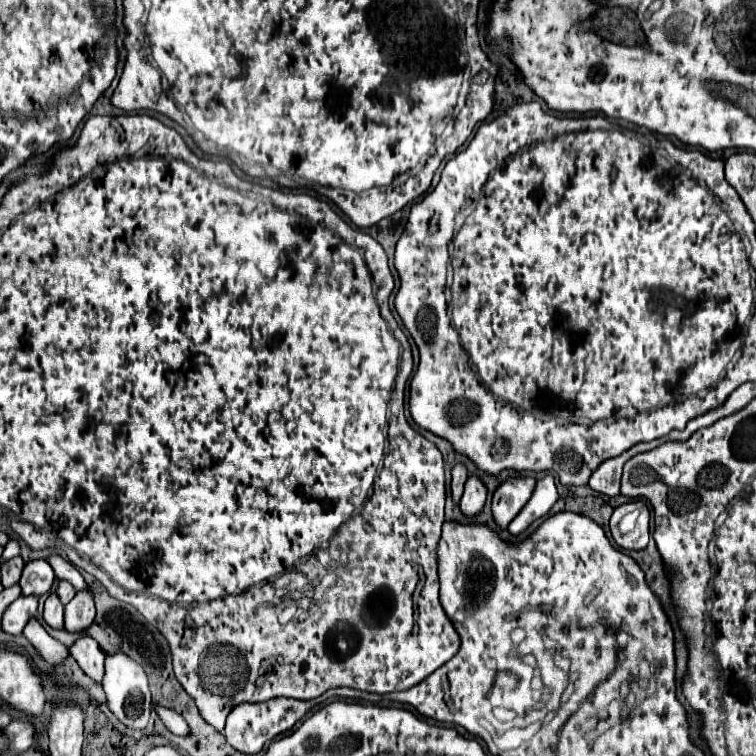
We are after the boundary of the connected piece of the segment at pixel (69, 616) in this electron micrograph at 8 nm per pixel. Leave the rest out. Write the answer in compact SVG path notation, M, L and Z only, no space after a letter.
M82 589L64 607L64 627L70 633L82 633L94 621L94 599L90 589Z

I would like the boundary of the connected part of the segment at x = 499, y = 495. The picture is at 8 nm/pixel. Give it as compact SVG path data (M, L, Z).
M514 475L498 485L492 499L492 513L500 527L508 527L510 521L520 513L520 509L528 503L534 485L536 479L528 475Z

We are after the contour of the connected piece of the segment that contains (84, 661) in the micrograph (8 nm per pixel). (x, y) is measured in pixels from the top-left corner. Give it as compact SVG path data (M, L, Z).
M82 635L74 641L72 647L68 647L68 653L78 661L78 665L82 667L82 671L92 677L96 683L102 681L102 673L104 673L104 653L102 649L98 647L98 643L88 637L88 635Z

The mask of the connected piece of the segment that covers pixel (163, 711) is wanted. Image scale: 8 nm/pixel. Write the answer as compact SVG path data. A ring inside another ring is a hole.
M156 707L156 713L158 713L158 717L162 719L162 723L164 723L174 735L180 735L180 737L190 735L190 727L188 727L186 721L182 719L182 715L178 715L174 709Z

